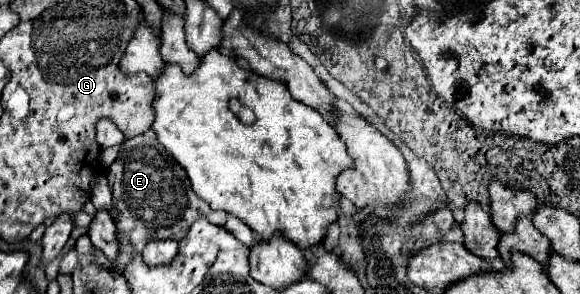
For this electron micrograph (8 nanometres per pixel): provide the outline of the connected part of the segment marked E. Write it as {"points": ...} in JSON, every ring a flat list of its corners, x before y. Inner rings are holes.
{"points":[[154,131,126,139,118,159,108,167,106,177,114,193,114,207,120,209,118,233,128,233,128,237,122,239,128,241,128,245,136,245,136,251,142,251,148,239,184,239,190,223,202,217,212,219,214,225,226,223,226,211,210,209,210,205,192,191,186,171,156,141]]}

